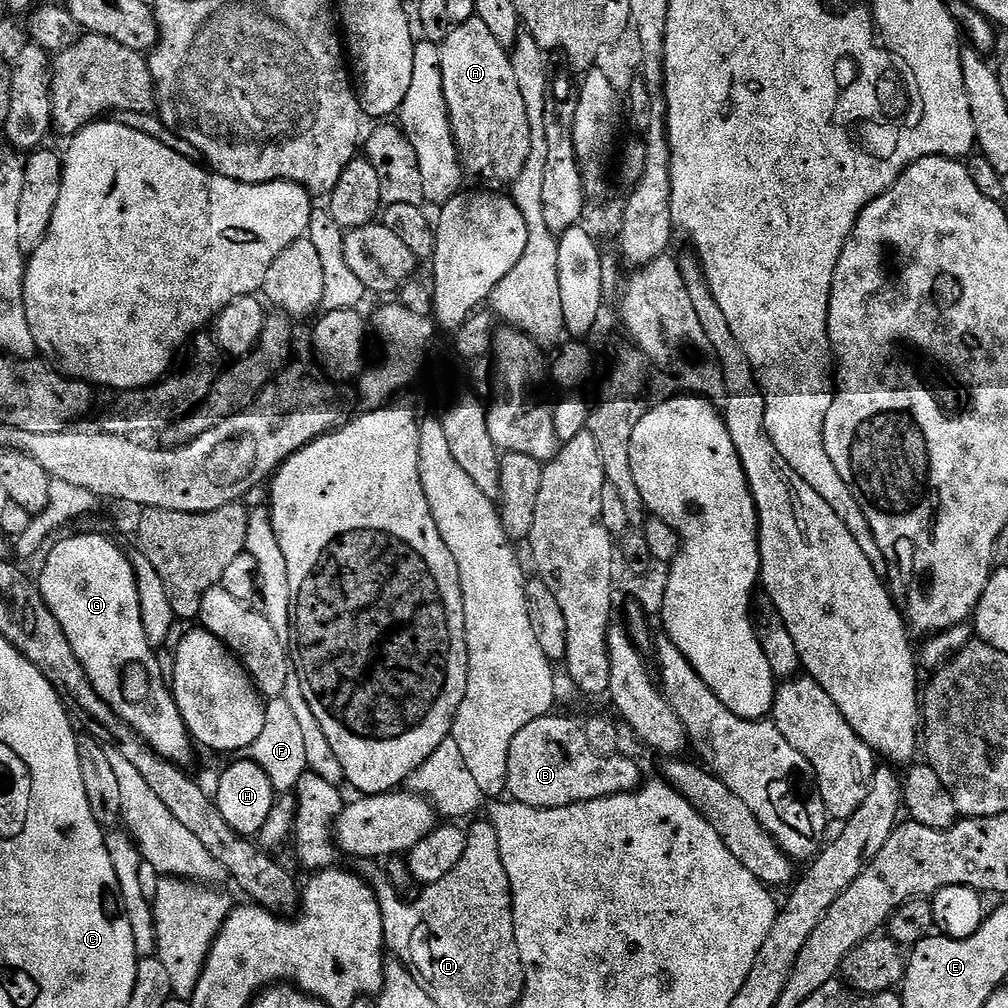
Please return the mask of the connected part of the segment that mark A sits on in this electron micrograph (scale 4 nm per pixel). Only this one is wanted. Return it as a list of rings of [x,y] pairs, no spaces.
[[[473,18],[453,27],[452,33],[439,45],[442,94],[448,107],[448,121],[461,165],[469,177],[481,176],[484,180],[511,182],[528,163],[532,151],[532,122],[530,110],[522,102],[514,76],[509,49],[499,44],[484,22]]]

